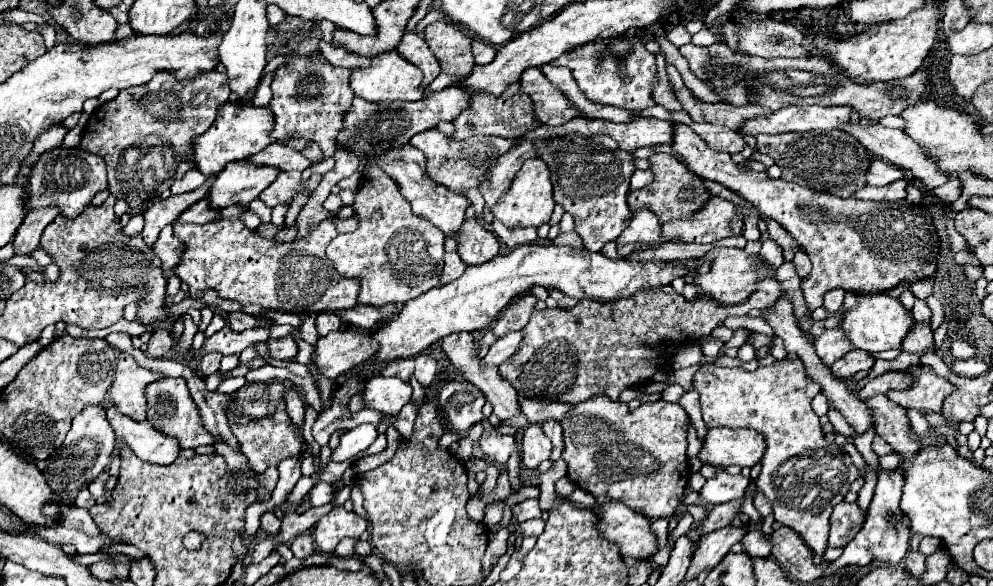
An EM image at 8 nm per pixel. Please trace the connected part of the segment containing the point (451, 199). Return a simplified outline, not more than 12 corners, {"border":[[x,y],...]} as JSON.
{"border":[[411,146],[367,156],[417,216],[455,236],[469,202],[427,176]]}

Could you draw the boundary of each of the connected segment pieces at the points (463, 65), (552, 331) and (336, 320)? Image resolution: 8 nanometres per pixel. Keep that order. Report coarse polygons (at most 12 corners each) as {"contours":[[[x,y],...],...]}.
{"contours":[[[437,20],[425,42],[441,64],[427,94],[469,76],[471,36]],[[639,292],[535,310],[499,372],[577,404],[649,380],[675,346],[767,308]],[[333,312],[317,314],[319,336],[339,330],[341,318]]]}

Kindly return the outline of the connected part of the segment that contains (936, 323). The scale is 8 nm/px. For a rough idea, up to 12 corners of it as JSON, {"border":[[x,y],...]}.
{"border":[[931,296],[927,306],[931,308],[930,328],[935,332],[943,324],[941,302]]}

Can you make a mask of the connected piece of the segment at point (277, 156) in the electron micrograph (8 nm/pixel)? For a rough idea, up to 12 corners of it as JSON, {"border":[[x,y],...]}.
{"border":[[277,142],[249,160],[281,170],[311,166],[309,158]]}

